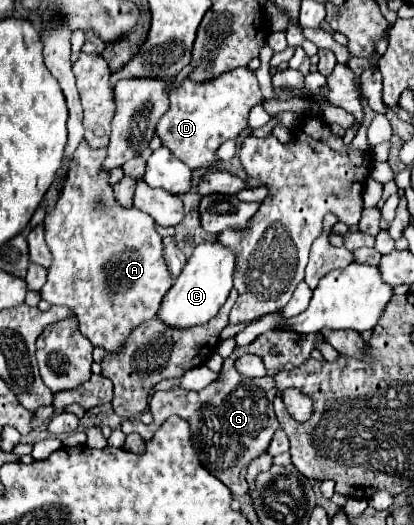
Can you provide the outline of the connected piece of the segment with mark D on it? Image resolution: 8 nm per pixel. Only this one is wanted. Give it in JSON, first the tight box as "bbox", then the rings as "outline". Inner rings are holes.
{"bbox":[157,66,263,168],"outline":[[[243,66],[209,84],[193,84],[191,80],[185,80],[177,90],[171,90],[169,100],[169,110],[157,124],[157,134],[163,140],[163,146],[171,148],[173,154],[181,162],[191,164],[191,168],[209,168],[217,160],[215,150],[219,144],[239,136],[247,128],[247,114],[263,100],[263,96],[255,72]]]}

